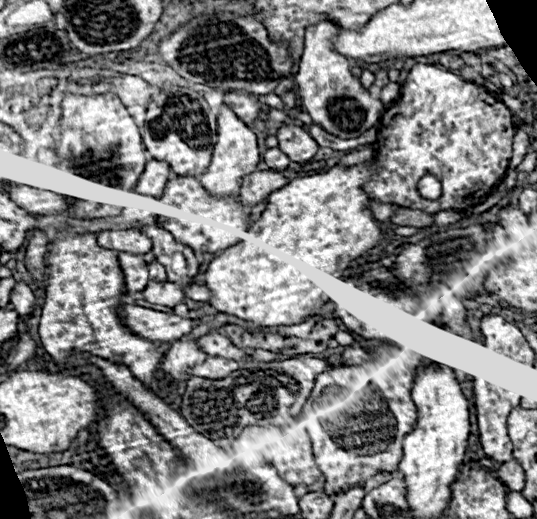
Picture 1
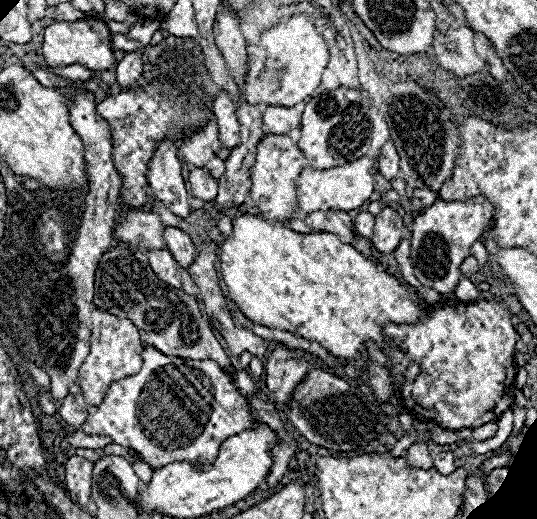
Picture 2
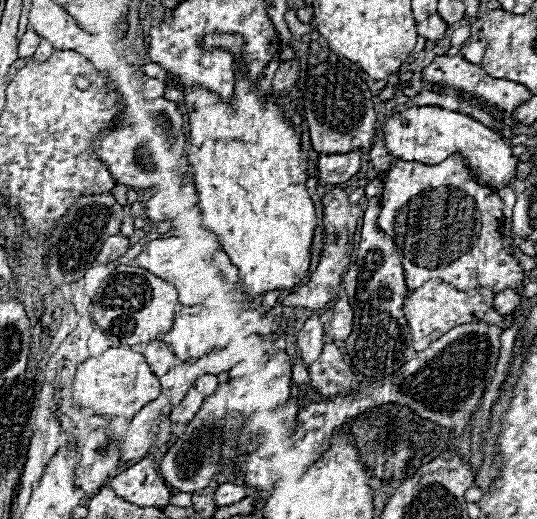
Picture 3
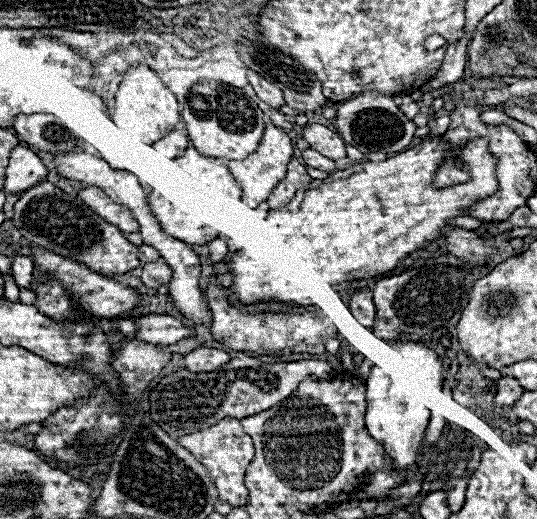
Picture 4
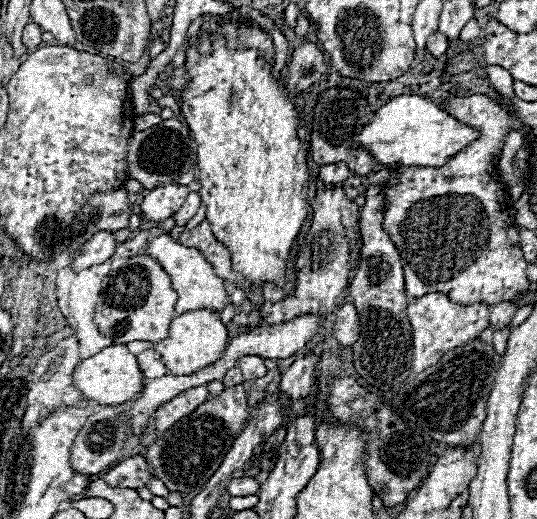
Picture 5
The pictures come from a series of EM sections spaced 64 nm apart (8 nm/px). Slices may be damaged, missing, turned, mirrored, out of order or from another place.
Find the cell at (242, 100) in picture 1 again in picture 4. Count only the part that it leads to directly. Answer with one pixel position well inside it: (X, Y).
(265, 90)

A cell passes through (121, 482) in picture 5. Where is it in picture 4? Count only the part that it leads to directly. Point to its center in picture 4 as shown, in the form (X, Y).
(24, 169)

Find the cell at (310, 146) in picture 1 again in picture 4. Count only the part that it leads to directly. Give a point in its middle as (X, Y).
(321, 139)

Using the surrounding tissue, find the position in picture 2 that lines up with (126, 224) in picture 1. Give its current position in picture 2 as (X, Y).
(244, 119)

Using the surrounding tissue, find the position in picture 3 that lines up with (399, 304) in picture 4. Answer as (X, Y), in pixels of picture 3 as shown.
(339, 132)

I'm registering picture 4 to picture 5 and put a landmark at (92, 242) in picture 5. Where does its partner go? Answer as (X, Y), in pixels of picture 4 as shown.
(267, 79)

